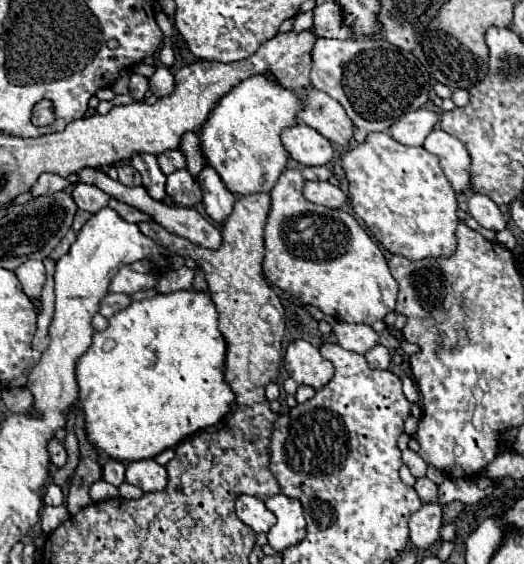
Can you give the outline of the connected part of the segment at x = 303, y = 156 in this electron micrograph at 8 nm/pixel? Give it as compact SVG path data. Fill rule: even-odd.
M298 122L282 132L282 144L290 158L304 166L322 166L332 160L332 144L314 128Z

